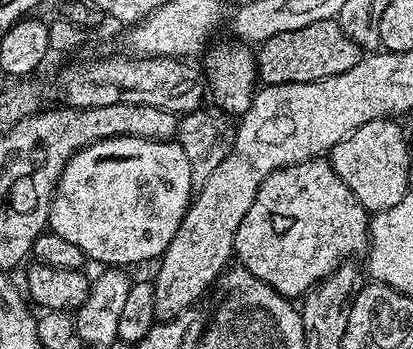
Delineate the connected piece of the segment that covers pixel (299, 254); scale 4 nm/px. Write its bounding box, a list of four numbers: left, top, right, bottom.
[233,157,370,300]

